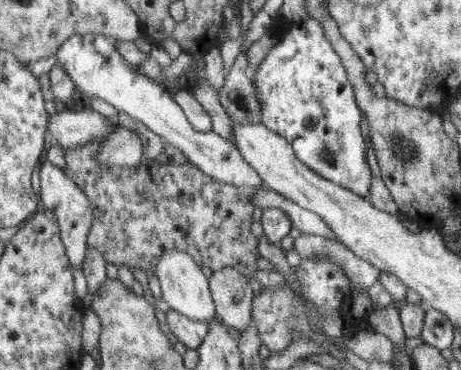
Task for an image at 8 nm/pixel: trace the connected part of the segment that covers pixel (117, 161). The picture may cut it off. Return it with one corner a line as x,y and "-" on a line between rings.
117,129
106,138
95,158
101,168
138,165
144,159
140,137
131,130

